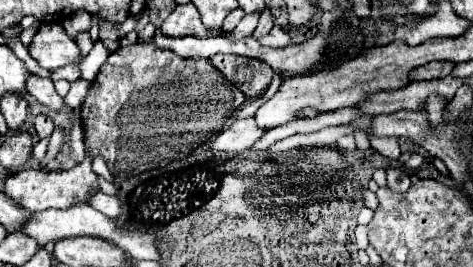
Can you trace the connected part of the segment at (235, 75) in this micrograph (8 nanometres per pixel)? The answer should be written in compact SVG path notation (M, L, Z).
M214 55L212 65L246 97L256 97L256 93L266 91L272 79L272 69L268 63L260 63L258 59L246 59L236 55Z

